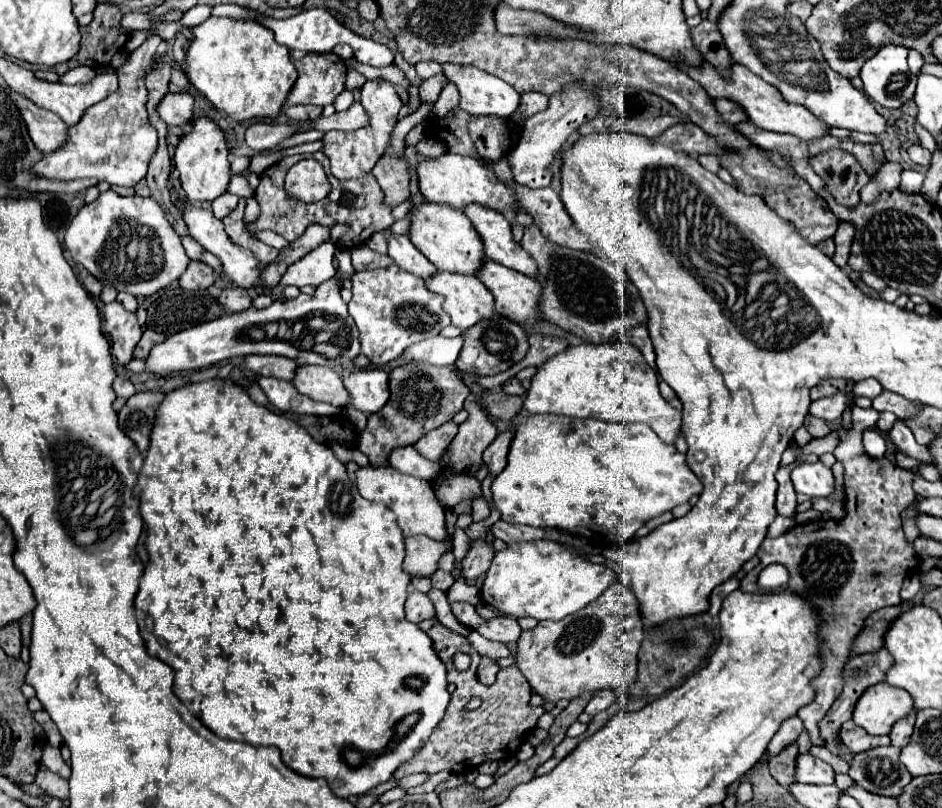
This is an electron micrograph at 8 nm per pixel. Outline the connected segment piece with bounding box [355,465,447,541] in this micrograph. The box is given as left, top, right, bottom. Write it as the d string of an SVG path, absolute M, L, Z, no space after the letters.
M371 465L359 467L355 477L357 477L357 489L359 489L363 499L385 501L387 507L395 511L397 523L399 523L399 527L403 531L403 537L407 537L407 535L427 535L427 537L437 539L437 541L447 539L445 509L437 501L429 481L423 481L419 477L411 477L411 475L403 475L403 473L395 471L389 465L383 465L383 467L371 467Z

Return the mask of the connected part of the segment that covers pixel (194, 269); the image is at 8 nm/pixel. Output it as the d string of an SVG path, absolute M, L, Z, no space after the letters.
M191 261L187 271L179 277L179 287L187 291L203 291L215 281L215 271L199 261Z

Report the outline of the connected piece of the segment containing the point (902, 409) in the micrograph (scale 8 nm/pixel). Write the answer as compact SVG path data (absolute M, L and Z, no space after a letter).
M883 391L879 397L873 399L873 409L891 411L897 415L897 419L905 419L907 415L915 415L915 411L919 411L919 407L923 407L923 405L907 401L901 395L889 393L889 391Z

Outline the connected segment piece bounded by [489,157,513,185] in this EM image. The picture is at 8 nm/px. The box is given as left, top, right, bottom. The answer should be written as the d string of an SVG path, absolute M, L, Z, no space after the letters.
M505 157L499 159L499 161L493 161L493 163L489 163L489 165L493 167L495 175L497 175L503 183L509 183L509 185L513 183L513 181L511 181L513 177L511 177L511 171L509 171L509 165L507 165L507 159L505 159Z

